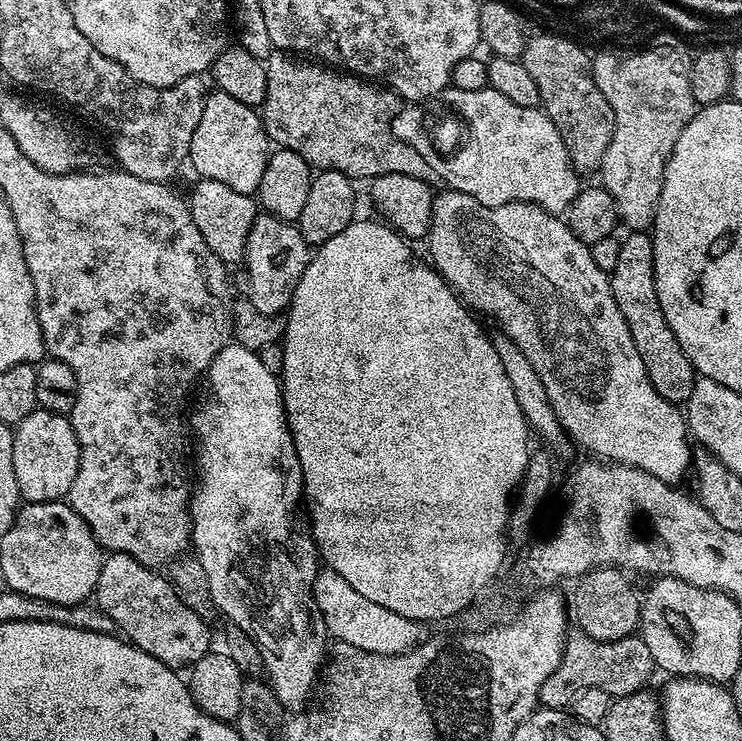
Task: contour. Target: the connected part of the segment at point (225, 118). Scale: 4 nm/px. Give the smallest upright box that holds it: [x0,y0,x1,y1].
[188,90,270,196]

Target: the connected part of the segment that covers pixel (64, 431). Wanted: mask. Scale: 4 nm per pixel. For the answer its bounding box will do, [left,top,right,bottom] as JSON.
[10,407,80,504]

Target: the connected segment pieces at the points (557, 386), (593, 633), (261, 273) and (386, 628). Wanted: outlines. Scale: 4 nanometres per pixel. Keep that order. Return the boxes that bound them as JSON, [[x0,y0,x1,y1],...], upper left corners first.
[[426,190,694,486],[570,566,642,642],[243,214,313,317],[312,567,430,654]]

